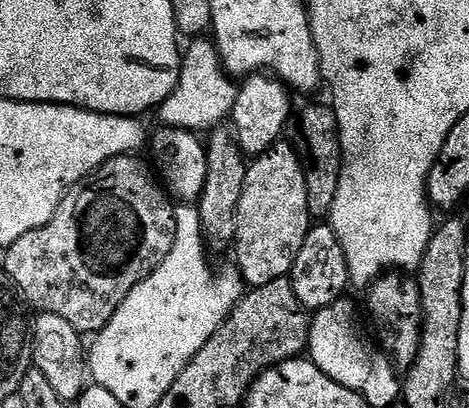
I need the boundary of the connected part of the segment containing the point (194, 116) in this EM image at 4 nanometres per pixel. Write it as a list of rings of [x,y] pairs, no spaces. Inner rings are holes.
[[[205,37],[194,38],[190,42],[193,44],[186,46],[182,54],[180,79],[176,89],[159,108],[159,114],[165,121],[169,121],[170,126],[205,133],[220,126],[232,114],[237,87],[222,67],[221,54],[217,52],[216,46],[207,40]]]

